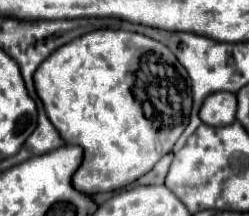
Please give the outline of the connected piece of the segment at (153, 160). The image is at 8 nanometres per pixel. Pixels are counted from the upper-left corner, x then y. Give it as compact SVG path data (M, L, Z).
M114 29L86 33L56 49L36 69L34 85L46 115L60 137L66 143L84 149L84 161L74 173L72 185L76 191L88 195L122 189L146 175L168 151L172 151L190 121L192 95L186 69L164 43L140 33Z

